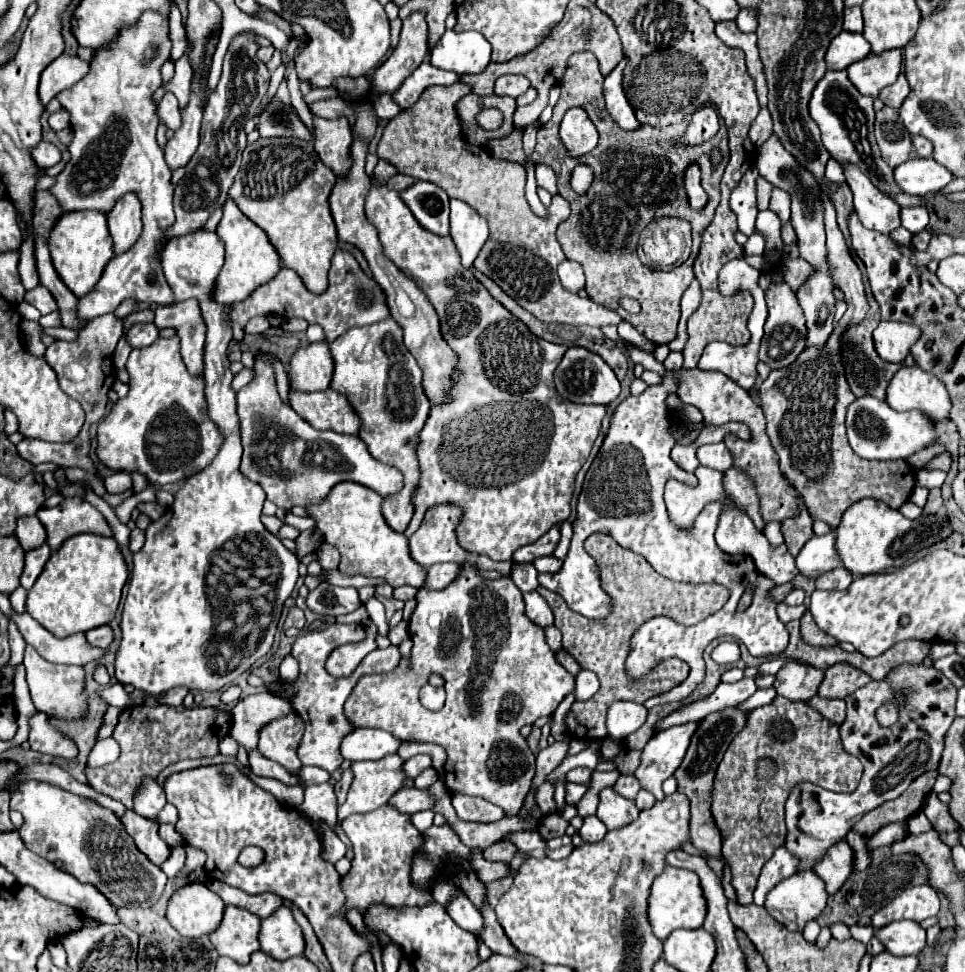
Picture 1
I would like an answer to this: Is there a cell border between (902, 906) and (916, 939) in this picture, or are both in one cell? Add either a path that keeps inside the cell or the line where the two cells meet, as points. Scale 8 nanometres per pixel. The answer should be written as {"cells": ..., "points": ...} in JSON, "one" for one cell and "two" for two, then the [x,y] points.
{"cells":"two","points":[[875,930],[879,930],[880,928],[883,928],[884,926],[891,924],[892,922],[897,922],[900,920],[911,920],[920,923]]}

